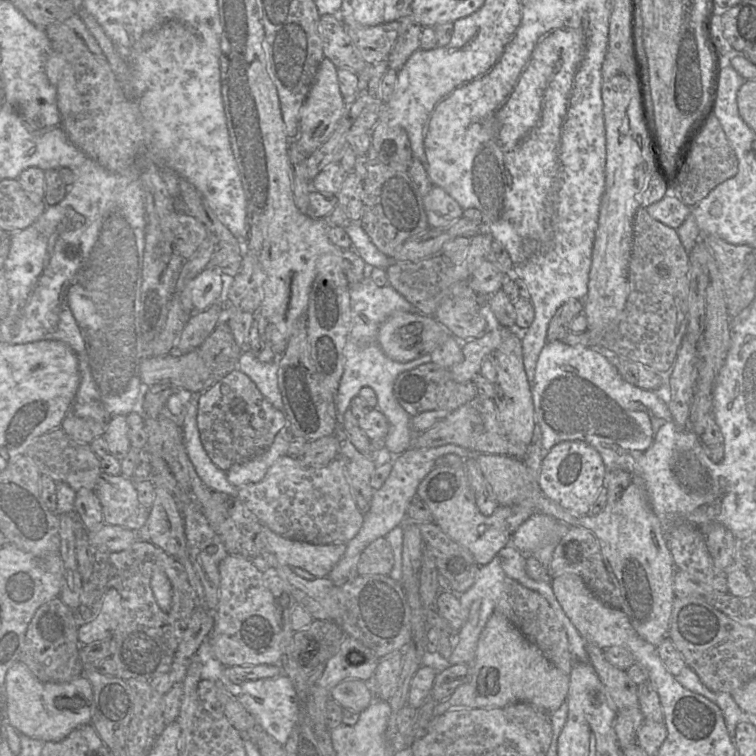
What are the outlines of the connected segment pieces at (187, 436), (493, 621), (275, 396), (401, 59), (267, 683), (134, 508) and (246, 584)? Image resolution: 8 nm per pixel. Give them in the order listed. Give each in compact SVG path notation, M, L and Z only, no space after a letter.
M195 392L182 421L184 445L190 461L204 485L214 492L237 497L238 488L232 485L226 471L217 467L203 447L197 426L197 411L201 392Z
M494 610L478 640L468 680L450 697L434 707L435 717L450 710L505 708L515 702L527 702L547 712L566 702L569 676L558 670L540 649L503 614Z
M251 351L242 352L238 360L238 370L245 373L257 386L263 396L278 410L284 405L278 387L278 358L262 362Z
M411 15L399 20L400 28L396 42L387 58L389 69L399 71L409 57L420 49L420 37L424 27Z
M286 675L274 678L250 680L240 685L224 686L238 696L244 707L256 718L261 727L276 742L284 745L299 720L300 702L293 683Z
M101 473L93 491L100 500L104 523L133 531L141 530L146 524L150 508L139 501L132 479Z
M228 555L219 564L219 602L215 624L209 636L211 654L225 667L278 664L285 653L285 638L277 617L274 596L267 587L263 572L241 556Z

